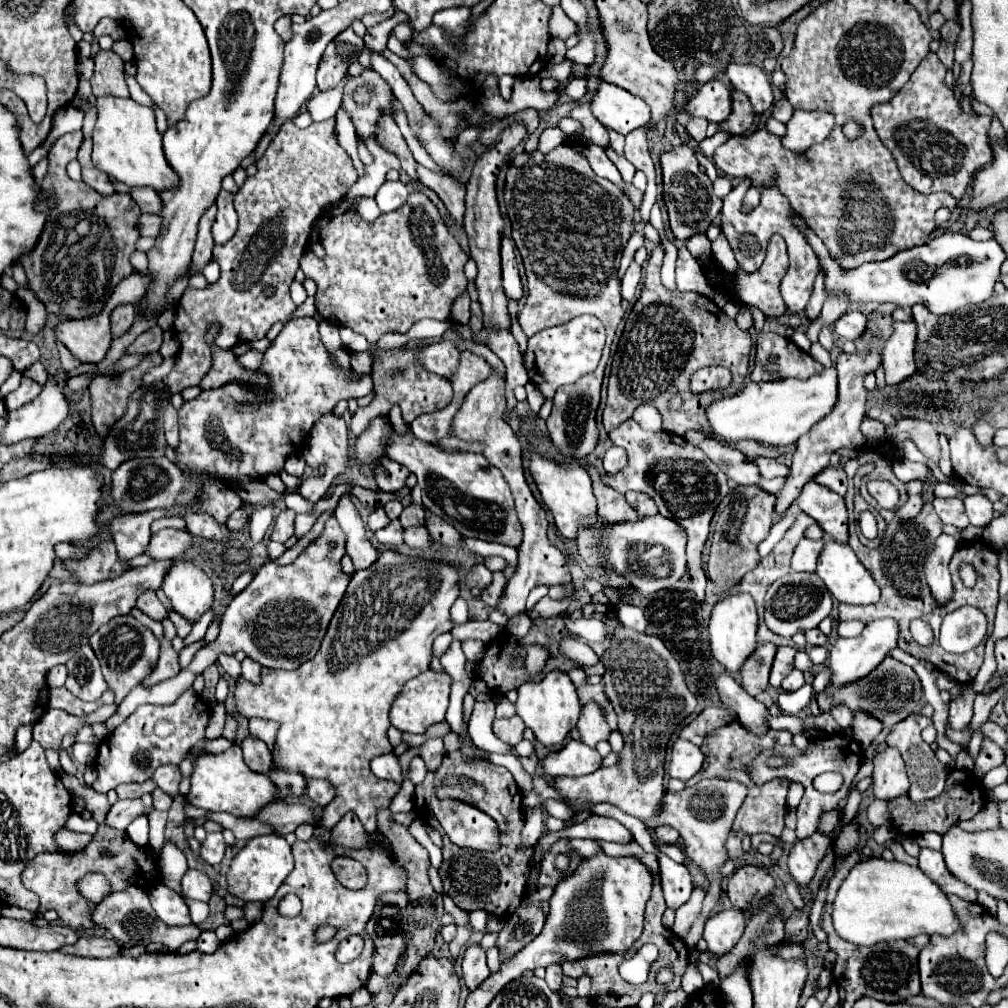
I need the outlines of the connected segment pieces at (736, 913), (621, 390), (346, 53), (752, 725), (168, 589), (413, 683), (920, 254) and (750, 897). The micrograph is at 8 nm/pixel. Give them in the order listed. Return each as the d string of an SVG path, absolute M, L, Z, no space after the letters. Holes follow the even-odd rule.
M720 910L718 914L710 916L704 926L704 940L708 944L708 952L712 956L728 954L744 932L746 920L740 910Z
M656 246L650 252L644 272L644 288L630 316L626 318L624 332L616 354L612 356L608 378L608 400L602 414L606 430L616 428L622 420L628 420L640 404L650 404L662 414L662 428L670 434L684 434L686 430L704 428L710 432L704 416L704 404L714 400L712 394L720 390L706 390L694 394L690 390L690 378L704 366L724 366L732 372L732 384L724 392L734 394L742 388L748 372L748 358L752 348L752 336L748 330L740 330L732 318L728 318L712 300L698 292L668 292L660 282L664 250ZM680 392L684 404L680 410L668 410L668 398Z
M352 28L344 30L340 36L336 36L328 48L324 50L320 64L318 64L318 88L330 90L340 84L340 80L346 76L346 70L352 62L358 60L360 52L364 50L362 38L354 34Z
M722 674L716 680L718 696L724 702L726 708L734 710L738 720L742 722L742 728L746 728L752 734L766 734L768 732L768 708L754 696L748 696L748 692L730 676Z
M172 560L162 590L172 600L172 608L190 622L196 622L214 600L212 580L194 560Z
M428 668L414 680L408 680L402 688L402 692L396 696L390 708L390 720L392 726L396 726L402 732L412 732L412 734L422 734L430 724L442 722L448 710L448 698L450 698L450 684L452 676L448 672L436 672Z
M796 220L800 228L806 230L806 238L814 252L820 254L824 270L824 290L828 298L844 298L848 304L882 304L890 302L900 308L912 308L914 304L924 304L934 314L952 314L960 308L980 304L988 300L994 292L994 284L1000 276L1000 266L1006 260L1004 250L996 240L976 242L962 232L942 232L934 236L928 244L914 246L898 252L896 256L882 262L866 262L858 268L844 270L838 260L834 260L822 240L806 228L802 220ZM948 262L968 262L968 266L952 266Z
M744 866L738 868L730 878L728 878L728 898L734 906L746 910L754 904L756 906L774 890L774 880L766 870L760 870L756 866Z

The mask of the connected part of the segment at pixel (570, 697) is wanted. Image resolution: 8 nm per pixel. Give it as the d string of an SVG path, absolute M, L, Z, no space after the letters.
M550 670L542 680L528 680L518 688L518 700L514 702L516 714L524 720L528 728L534 730L536 738L544 746L560 744L568 732L576 726L580 718L580 704L576 696L576 688L566 672L562 670Z

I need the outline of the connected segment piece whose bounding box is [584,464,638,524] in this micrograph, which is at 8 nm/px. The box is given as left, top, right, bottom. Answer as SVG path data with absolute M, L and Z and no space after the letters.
M584 464L586 472L590 474L592 478L592 488L594 488L594 496L598 500L598 516L608 522L608 524L614 524L618 520L636 520L638 514L634 512L634 508L626 502L624 494L616 492L614 488L606 486L602 482L602 474L596 466L592 464Z

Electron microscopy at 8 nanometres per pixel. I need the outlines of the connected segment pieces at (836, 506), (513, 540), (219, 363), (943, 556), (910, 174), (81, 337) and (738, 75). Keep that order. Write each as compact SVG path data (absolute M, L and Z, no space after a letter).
M810 480L802 488L796 502L798 502L800 510L810 514L828 536L832 536L838 542L848 540L846 504L844 504L844 498L840 494Z
M410 428L406 434L392 430L384 444L384 452L388 458L404 464L416 474L424 506L450 522L462 536L478 536L508 546L518 546L522 542L522 526L516 516L510 486L504 482L502 472L498 472L498 468L494 468L482 454L446 452L432 442L414 438Z
M214 348L214 360L212 360L212 368L208 370L208 374L200 380L200 388L202 390L210 390L210 388L218 388L230 380L240 380L240 382L248 382L248 384L256 384L256 386L266 386L268 380L266 376L258 374L258 372L250 372L244 370L238 362L236 356L232 354L232 350L224 350L224 348Z
M942 534L942 536L938 536L934 550L926 558L924 574L926 574L928 586L932 590L932 596L938 604L946 604L954 596L954 584L952 584L952 578L948 572L948 562L950 562L952 554L956 552L956 548L958 548L958 540L954 536Z
M932 52L922 60L902 90L884 104L872 108L874 128L882 144L892 152L902 178L918 192L948 192L962 200L976 172L990 164L988 142L990 116L968 116L944 84L946 68Z
M108 302L98 314L74 320L64 318L54 328L56 340L60 340L80 362L96 364L106 356L110 348L110 326L108 318L112 312L112 302Z
M732 62L732 64L728 64L724 76L732 84L732 88L744 92L750 98L756 114L762 114L772 108L772 104L774 104L772 84L768 80L768 74L762 68L758 68L756 64Z

